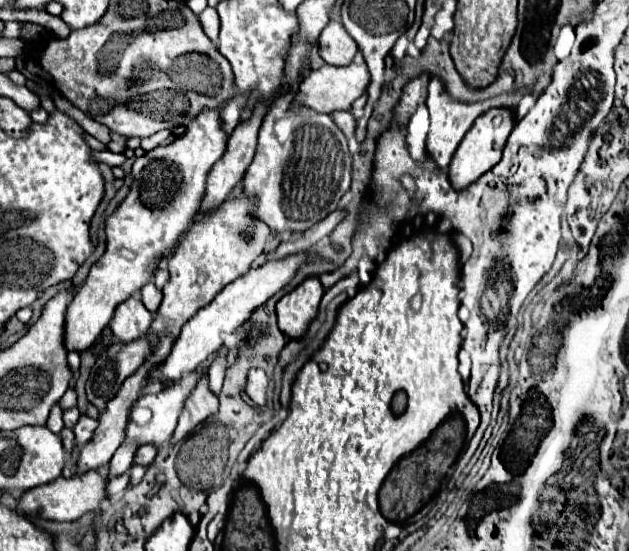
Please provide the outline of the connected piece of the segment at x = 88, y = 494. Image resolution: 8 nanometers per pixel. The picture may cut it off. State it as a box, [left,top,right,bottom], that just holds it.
[18,470,108,520]

